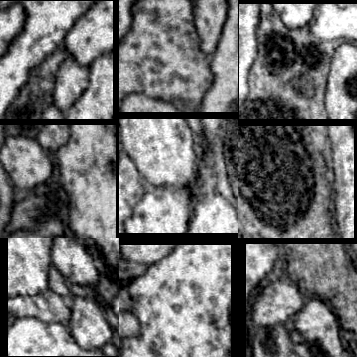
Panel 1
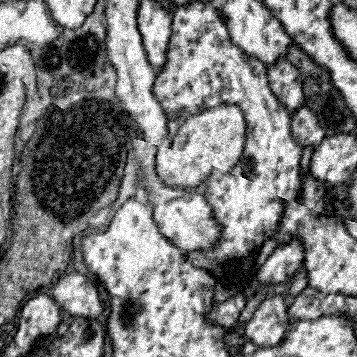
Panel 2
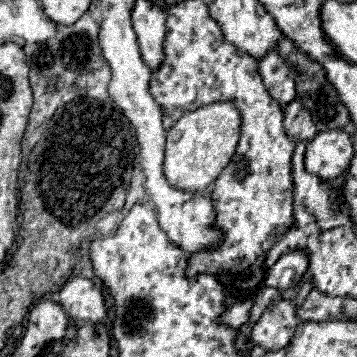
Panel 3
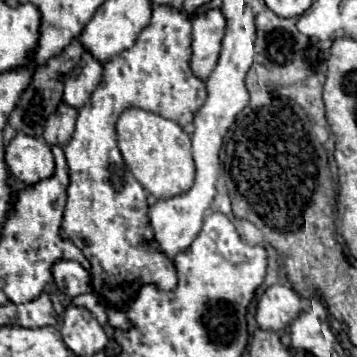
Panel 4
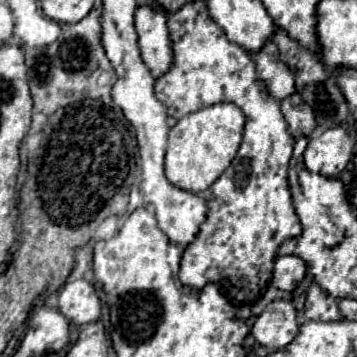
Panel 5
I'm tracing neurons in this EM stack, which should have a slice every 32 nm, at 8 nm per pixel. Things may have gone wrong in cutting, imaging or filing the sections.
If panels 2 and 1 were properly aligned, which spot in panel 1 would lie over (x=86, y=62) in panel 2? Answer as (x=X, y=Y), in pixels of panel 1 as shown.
(x=277, y=62)

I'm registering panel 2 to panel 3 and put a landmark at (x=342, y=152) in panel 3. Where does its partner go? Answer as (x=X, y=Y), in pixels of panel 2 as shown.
(x=349, y=155)

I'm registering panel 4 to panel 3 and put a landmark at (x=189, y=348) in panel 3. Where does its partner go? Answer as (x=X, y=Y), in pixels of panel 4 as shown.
(x=169, y=354)

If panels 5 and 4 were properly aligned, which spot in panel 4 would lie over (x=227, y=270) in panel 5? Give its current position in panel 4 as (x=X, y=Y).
(x=131, y=276)

